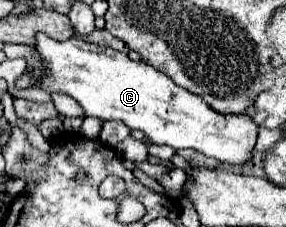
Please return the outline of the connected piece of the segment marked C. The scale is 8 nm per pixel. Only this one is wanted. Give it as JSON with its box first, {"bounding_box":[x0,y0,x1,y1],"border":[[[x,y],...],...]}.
{"bounding_box":[35,33,259,169],"border":[[[39,33],[35,49],[43,55],[49,71],[47,77],[37,75],[41,89],[47,93],[57,91],[71,95],[85,109],[85,115],[103,121],[119,119],[129,129],[143,131],[155,145],[193,149],[235,169],[241,169],[253,161],[259,125],[247,113],[217,113],[203,99],[175,85],[161,71],[155,71],[155,67],[143,61],[131,61],[119,51],[85,43],[83,39],[55,41]]]}

